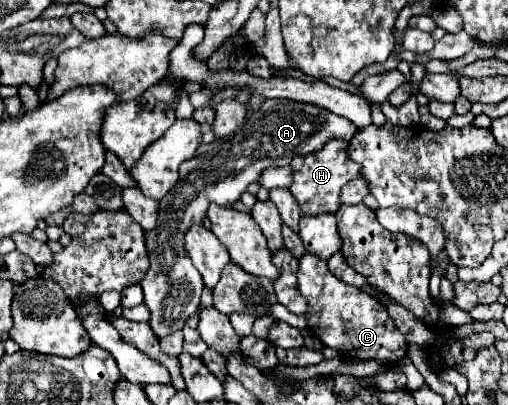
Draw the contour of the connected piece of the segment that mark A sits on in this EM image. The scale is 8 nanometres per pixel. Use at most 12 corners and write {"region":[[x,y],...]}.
{"region":[[266,100],[214,154],[180,164],[146,232],[144,304],[158,338],[184,328],[204,282],[184,232],[260,174],[356,126]]}

